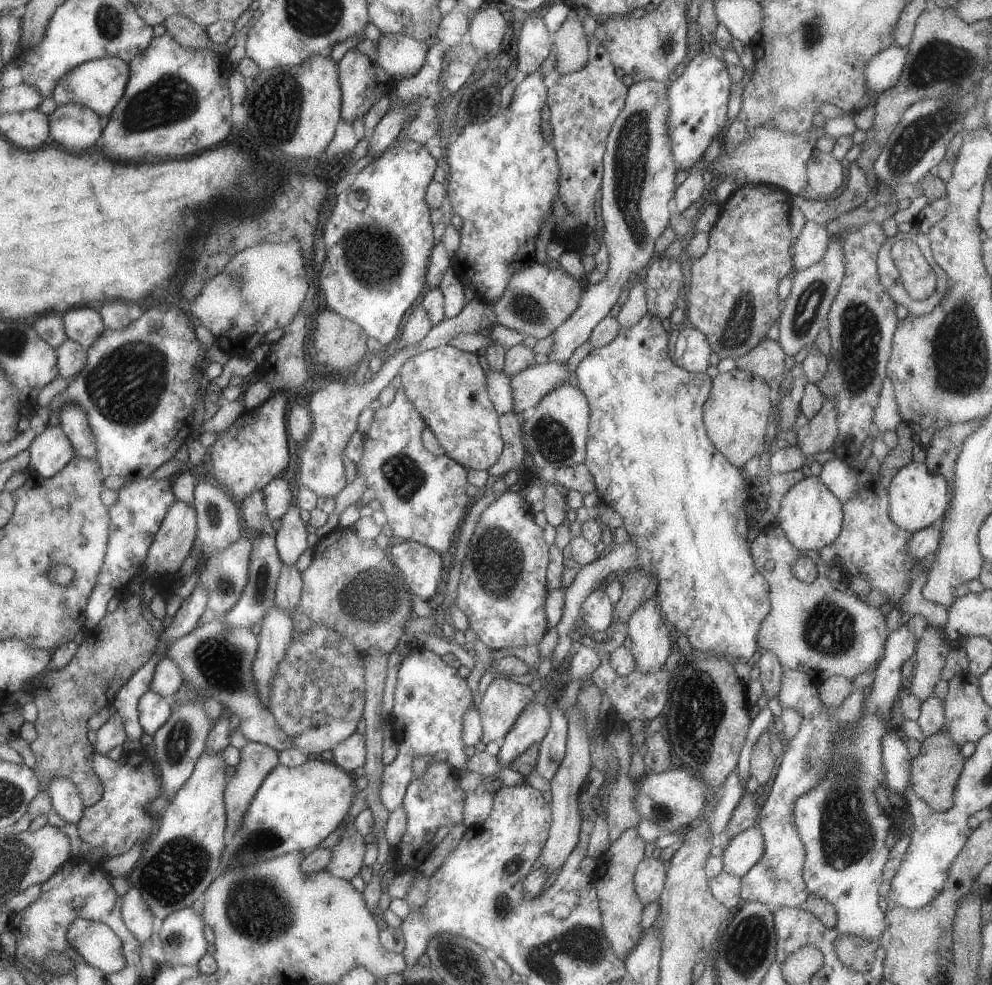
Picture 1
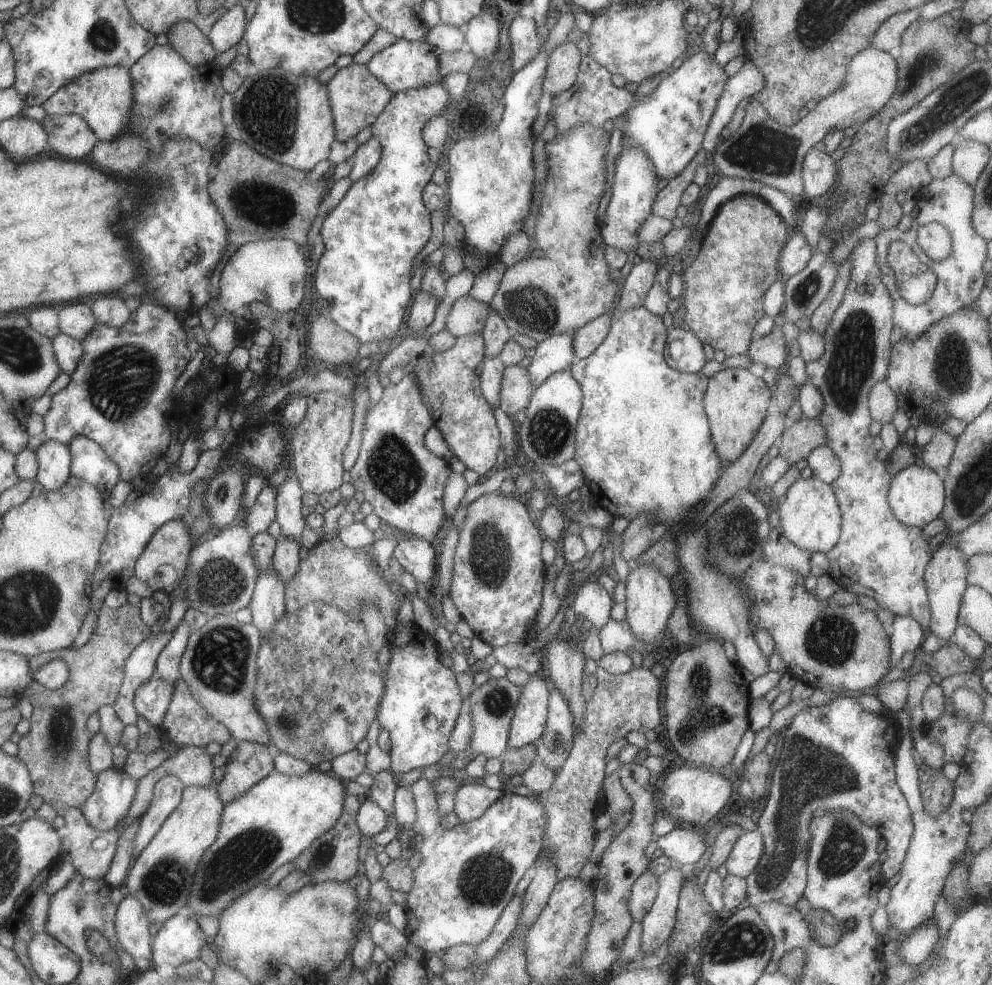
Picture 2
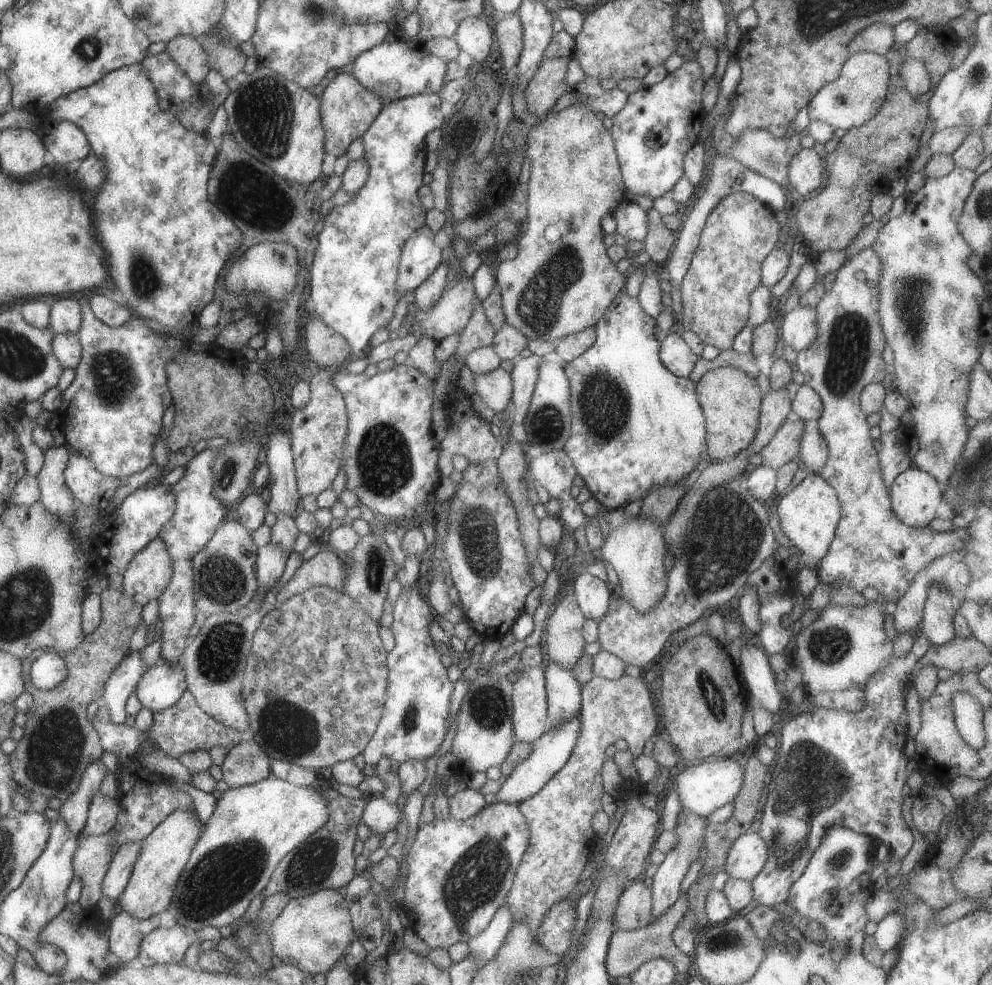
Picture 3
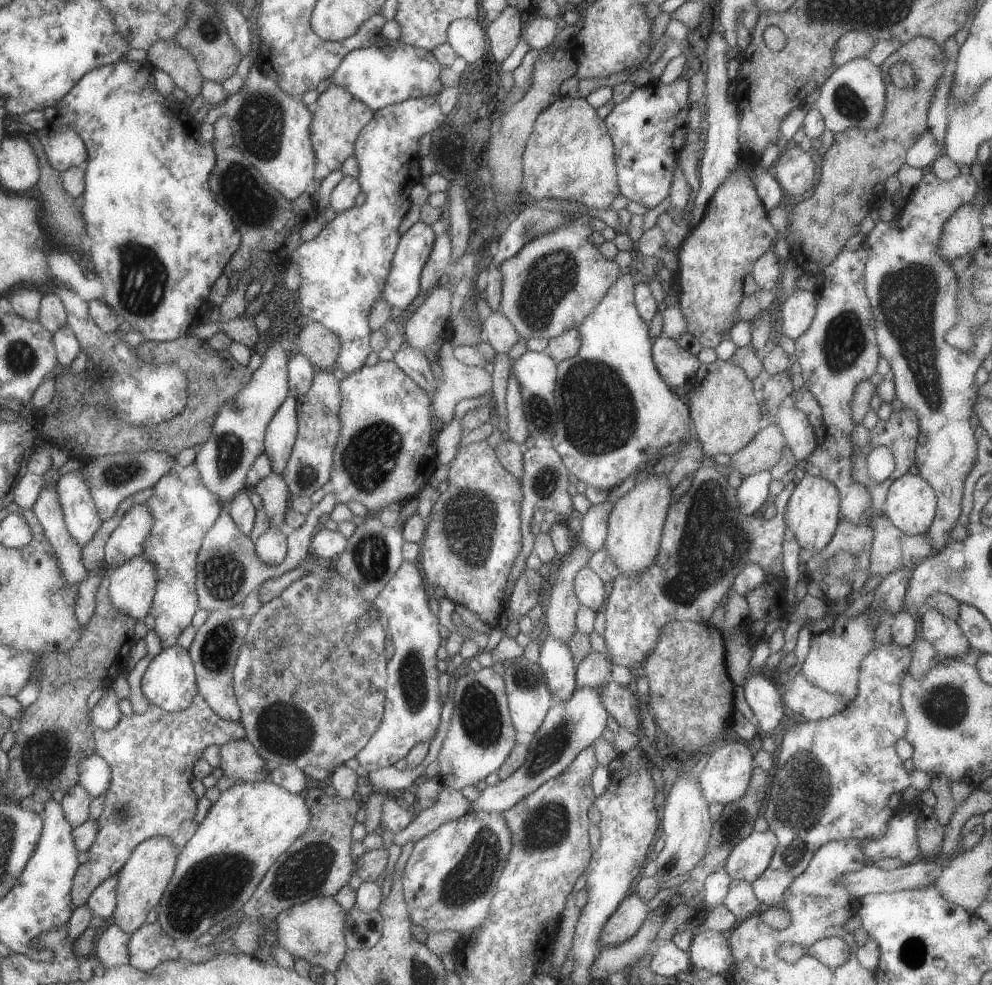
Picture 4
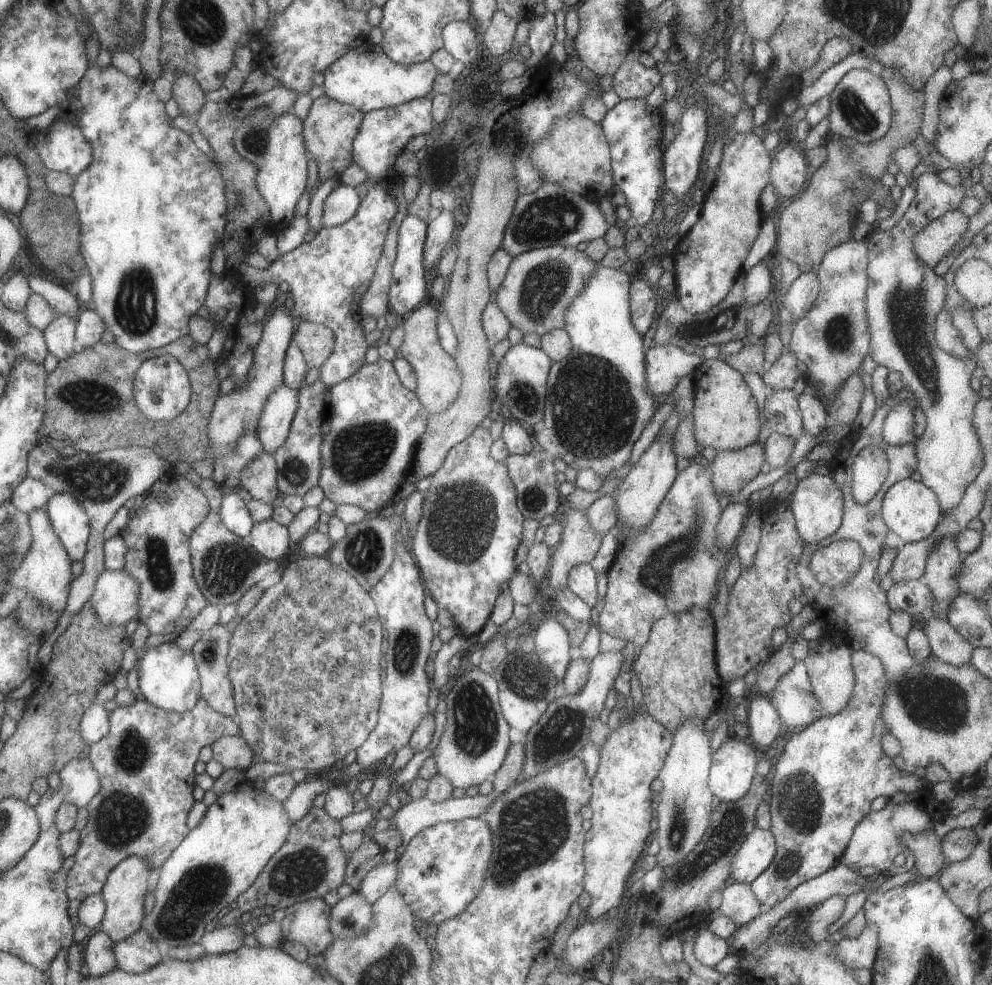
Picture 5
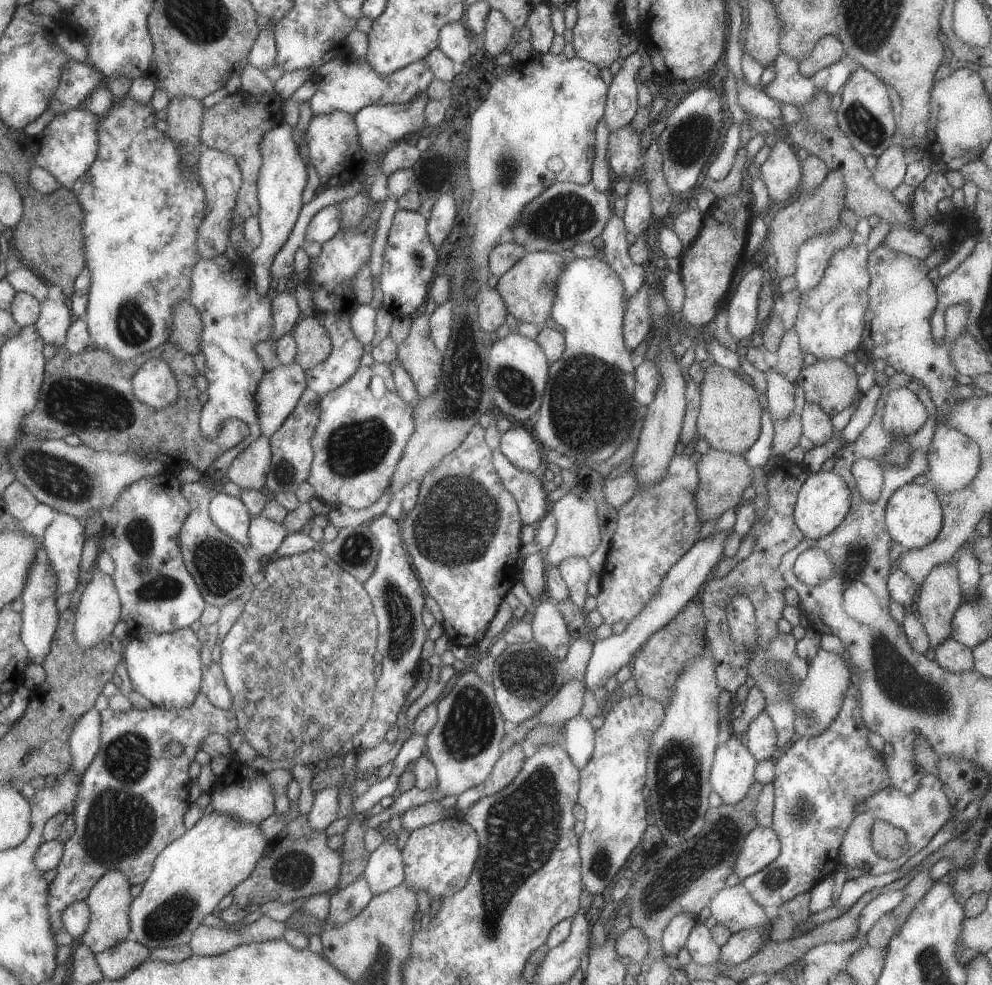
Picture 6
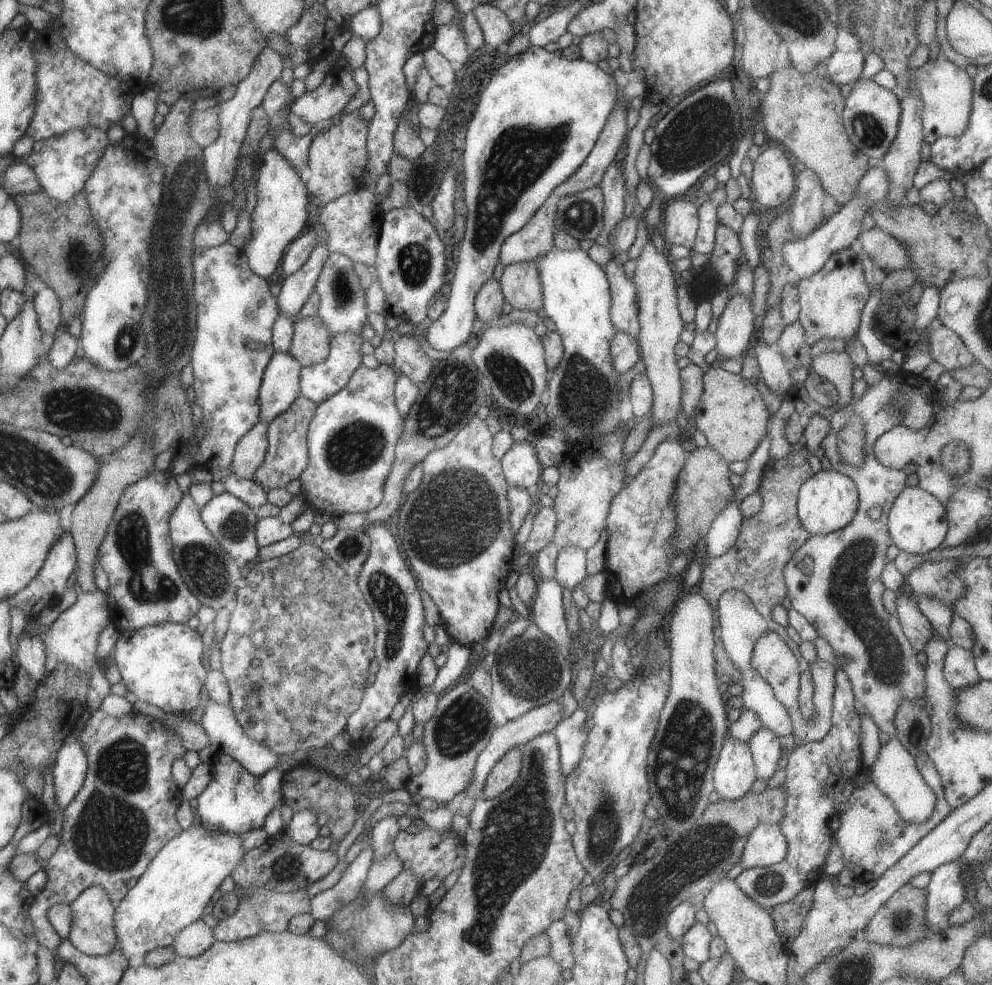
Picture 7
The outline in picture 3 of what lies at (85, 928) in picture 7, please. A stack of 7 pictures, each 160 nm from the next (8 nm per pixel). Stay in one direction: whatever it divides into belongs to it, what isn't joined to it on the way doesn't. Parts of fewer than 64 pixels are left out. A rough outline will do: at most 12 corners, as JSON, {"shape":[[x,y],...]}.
{"shape":[[175,809],[142,840],[117,902],[138,920],[170,905],[202,833]]}

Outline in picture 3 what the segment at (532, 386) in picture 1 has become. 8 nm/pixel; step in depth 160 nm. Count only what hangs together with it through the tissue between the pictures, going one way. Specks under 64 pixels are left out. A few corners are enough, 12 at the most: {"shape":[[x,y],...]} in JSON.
{"shape":[[497,367],[474,375],[475,393],[497,414],[507,415],[510,372]]}

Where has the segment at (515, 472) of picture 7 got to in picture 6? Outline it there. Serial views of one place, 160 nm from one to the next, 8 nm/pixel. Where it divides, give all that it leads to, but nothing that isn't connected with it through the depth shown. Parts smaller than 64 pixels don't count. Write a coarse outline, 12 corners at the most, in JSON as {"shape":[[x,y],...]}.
{"shape":[[529,426],[501,433],[498,450],[514,467],[541,473],[541,460]]}

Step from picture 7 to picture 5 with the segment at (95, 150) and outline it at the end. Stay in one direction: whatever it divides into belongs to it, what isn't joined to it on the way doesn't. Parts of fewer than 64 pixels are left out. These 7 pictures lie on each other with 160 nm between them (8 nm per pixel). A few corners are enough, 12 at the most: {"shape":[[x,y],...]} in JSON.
{"shape":[[53,121],[39,152],[73,178],[92,159],[79,128]]}

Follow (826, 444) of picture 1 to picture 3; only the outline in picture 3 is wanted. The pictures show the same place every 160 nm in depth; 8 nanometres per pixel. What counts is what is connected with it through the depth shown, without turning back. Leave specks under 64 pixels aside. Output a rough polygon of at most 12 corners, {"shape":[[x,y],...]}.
{"shape":[[783,421],[760,450],[761,464],[778,469],[796,460],[804,425]]}

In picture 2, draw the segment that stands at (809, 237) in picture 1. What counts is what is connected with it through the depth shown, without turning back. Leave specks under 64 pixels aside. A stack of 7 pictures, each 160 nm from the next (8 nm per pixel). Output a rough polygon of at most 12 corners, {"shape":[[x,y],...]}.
{"shape":[[801,231],[791,236],[778,260],[780,278],[805,268],[812,248]]}

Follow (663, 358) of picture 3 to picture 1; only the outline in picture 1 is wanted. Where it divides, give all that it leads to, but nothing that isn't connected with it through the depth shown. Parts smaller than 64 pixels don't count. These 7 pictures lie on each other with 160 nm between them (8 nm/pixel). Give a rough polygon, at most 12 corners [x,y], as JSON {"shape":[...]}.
{"shape":[[674,326],[669,358],[705,373],[711,349],[695,327]]}

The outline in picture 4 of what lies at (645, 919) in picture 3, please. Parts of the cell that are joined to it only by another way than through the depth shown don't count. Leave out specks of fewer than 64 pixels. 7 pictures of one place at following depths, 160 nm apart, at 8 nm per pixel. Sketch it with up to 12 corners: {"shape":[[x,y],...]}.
{"shape":[[627,895],[600,930],[600,948],[631,938],[649,911]]}

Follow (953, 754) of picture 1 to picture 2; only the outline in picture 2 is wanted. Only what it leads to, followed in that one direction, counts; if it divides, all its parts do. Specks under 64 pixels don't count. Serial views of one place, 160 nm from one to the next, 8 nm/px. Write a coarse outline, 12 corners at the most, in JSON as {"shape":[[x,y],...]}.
{"shape":[[924,763],[917,770],[922,805],[936,817],[954,783]]}

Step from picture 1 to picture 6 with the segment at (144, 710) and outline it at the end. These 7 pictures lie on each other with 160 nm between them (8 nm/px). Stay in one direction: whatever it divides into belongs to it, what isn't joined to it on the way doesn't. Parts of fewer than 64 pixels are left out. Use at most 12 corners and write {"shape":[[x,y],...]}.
{"shape":[[189,627],[131,633],[132,690],[155,707],[188,708],[202,646]]}

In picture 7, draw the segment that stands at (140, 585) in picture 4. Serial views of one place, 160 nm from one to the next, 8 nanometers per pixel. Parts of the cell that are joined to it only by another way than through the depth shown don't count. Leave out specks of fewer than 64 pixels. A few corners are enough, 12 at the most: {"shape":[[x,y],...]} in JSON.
{"shape":[[77,590],[43,633],[47,668],[59,663],[91,678],[88,708],[110,693],[97,664],[97,636],[110,622],[108,596]]}

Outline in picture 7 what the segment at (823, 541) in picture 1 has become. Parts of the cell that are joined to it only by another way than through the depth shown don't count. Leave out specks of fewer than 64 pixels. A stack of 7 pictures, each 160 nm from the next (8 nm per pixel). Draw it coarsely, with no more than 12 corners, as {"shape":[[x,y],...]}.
{"shape":[[833,469],[799,487],[796,513],[810,535],[851,522],[853,481]]}

